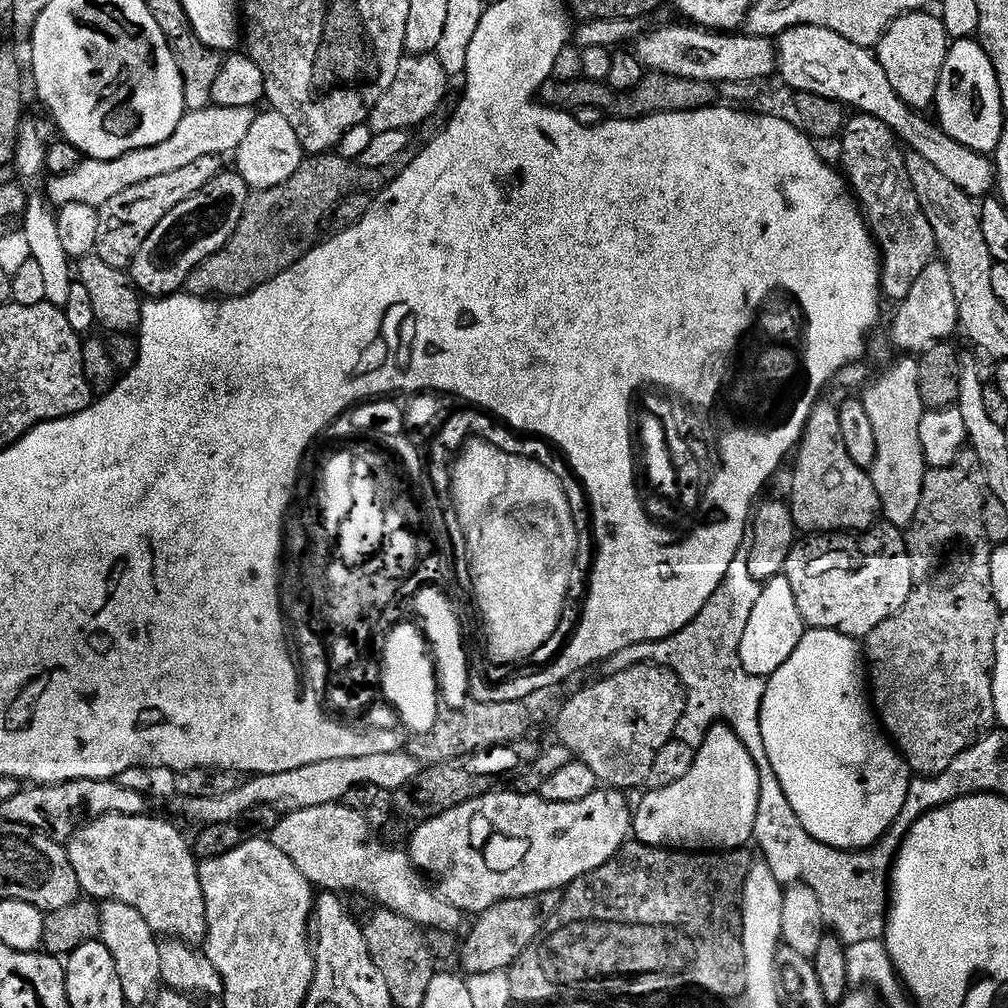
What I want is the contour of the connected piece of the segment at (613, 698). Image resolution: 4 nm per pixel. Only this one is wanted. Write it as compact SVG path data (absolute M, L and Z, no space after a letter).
M642 664L631 666L628 670L614 674L612 677L603 677L598 679L597 684L592 684L589 688L584 688L581 692L576 692L564 705L560 708L560 713L556 716L556 736L555 739L559 743L565 744L572 752L573 757L582 761L586 766L590 766L590 770L594 770L597 781L601 785L607 786L612 790L629 790L628 788L643 789L647 785L650 778L650 766L654 766L654 758L658 758L658 750L662 750L662 746L666 746L675 737L676 727L684 713L684 697L686 695L682 682L676 675L672 673L672 669L659 664Z

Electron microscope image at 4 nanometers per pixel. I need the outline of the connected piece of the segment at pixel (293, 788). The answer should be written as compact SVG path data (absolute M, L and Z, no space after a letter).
M406 750L394 754L369 754L366 758L330 758L330 762L314 762L314 766L298 766L298 770L282 770L282 774L252 776L241 782L238 790L233 790L231 794L226 794L223 798L186 798L181 796L173 799L172 808L176 812L181 812L190 823L196 824L195 826L234 822L247 816L250 810L262 806L274 806L281 814L287 814L298 810L310 810L310 806L341 803L352 787L363 786L365 782L370 782L370 786L378 786L381 793L393 794L400 787L409 787L412 779L420 773L421 767L421 764Z

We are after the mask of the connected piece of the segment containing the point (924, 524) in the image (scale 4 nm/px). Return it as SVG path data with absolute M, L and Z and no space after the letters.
M971 450L961 454L950 466L925 471L922 502L918 506L918 514L914 518L912 527L906 532L908 553L912 559L910 598L906 598L906 606L902 606L902 610L898 614L894 614L894 618L882 622L882 626L873 630L862 644L863 651L866 653L866 676L870 681L870 700L874 705L879 723L900 755L904 757L904 761L908 763L909 769L920 778L937 776L945 772L954 762L954 758L958 758L958 754L962 754L970 746L974 746L983 736L989 735L997 723L996 711L994 710L992 671L996 665L996 639L998 638L998 626L1002 613L1000 607L994 602L994 594L990 590L990 558L994 545L986 538L986 530L982 530L982 506L989 495L988 479L984 473L984 467L981 466L976 453Z

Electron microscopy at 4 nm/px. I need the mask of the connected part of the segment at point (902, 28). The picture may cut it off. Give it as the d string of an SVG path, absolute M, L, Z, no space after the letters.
M925 10L900 16L884 31L874 49L876 61L882 70L886 70L890 86L894 86L894 94L917 110L933 107L938 78L942 74L950 43L948 31L939 15L932 13L931 16L930 13Z

